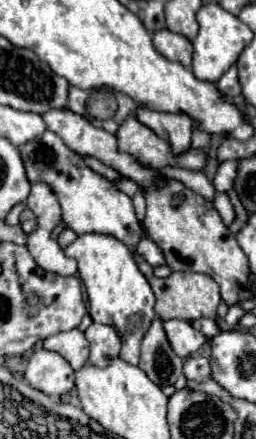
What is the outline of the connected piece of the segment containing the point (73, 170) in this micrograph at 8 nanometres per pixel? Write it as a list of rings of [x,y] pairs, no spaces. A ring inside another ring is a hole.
[[[44,131],[42,135],[34,137],[30,143],[20,147],[20,155],[24,157],[30,183],[48,181],[48,185],[56,189],[56,195],[60,197],[60,205],[62,205],[62,217],[72,231],[76,231],[78,235],[86,235],[86,233],[112,235],[118,241],[122,241],[126,247],[136,249],[138,241],[144,235],[144,229],[140,227],[140,221],[132,207],[132,199],[126,193],[122,193],[112,181],[108,181],[106,177],[94,173],[88,165],[84,165],[82,157],[72,153],[62,143],[62,139],[56,137],[56,133]]]

